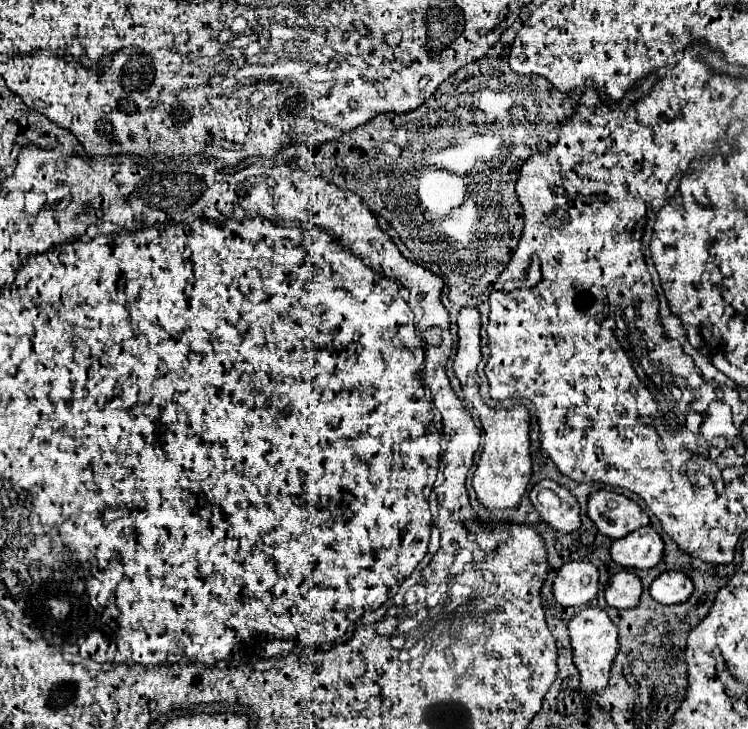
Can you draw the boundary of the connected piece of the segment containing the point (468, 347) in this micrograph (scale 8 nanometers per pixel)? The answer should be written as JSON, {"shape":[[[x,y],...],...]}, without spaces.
{"shape":[[[464,307],[458,313],[458,351],[454,357],[454,371],[476,371],[480,363],[480,313]]]}

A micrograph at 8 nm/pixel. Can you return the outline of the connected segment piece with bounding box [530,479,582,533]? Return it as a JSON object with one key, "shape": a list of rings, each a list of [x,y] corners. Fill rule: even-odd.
{"shape":[[[544,479],[544,481],[540,481],[540,483],[536,483],[536,485],[532,487],[532,491],[530,491],[530,501],[532,501],[532,505],[538,509],[540,517],[542,517],[552,529],[556,529],[556,531],[572,533],[572,531],[576,531],[576,529],[580,527],[580,523],[582,523],[582,521],[580,521],[580,505],[578,505],[576,497],[574,497],[568,489],[560,487],[558,483],[554,483],[554,481],[550,481],[550,479]],[[546,489],[560,497],[560,507],[556,507],[556,509],[544,507],[544,505],[538,501],[540,491],[546,491]]]}

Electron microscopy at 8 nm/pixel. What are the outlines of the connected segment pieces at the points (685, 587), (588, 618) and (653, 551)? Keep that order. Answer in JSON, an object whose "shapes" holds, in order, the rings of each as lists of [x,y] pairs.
{"shapes":[[[[666,571],[658,575],[650,585],[650,595],[664,605],[684,603],[690,599],[692,591],[694,591],[692,579],[680,571]]],[[[588,607],[588,609],[584,609],[584,611],[580,611],[578,615],[572,617],[568,629],[570,629],[570,639],[572,639],[574,663],[580,671],[580,689],[582,689],[582,693],[590,695],[590,693],[602,691],[608,683],[610,667],[612,667],[612,663],[618,655],[618,649],[620,649],[618,627],[614,625],[614,621],[608,617],[608,613],[604,609]]],[[[650,525],[636,529],[612,543],[612,559],[616,559],[616,563],[620,563],[622,567],[652,569],[660,563],[662,555],[664,541]]]]}

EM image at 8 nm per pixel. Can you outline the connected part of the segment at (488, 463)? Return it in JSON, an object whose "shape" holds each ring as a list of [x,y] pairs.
{"shape":[[[476,401],[476,411],[484,427],[484,451],[472,479],[472,487],[480,503],[488,509],[518,507],[528,481],[532,477],[530,457],[530,413],[524,405],[514,409],[492,409],[484,401]]]}

